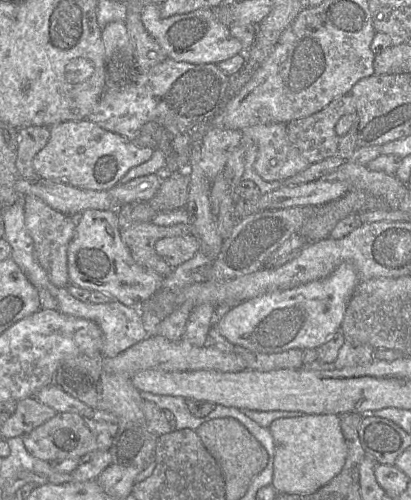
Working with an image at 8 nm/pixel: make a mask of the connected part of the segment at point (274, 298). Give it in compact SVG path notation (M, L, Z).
M348 262L340 264L327 277L292 289L262 294L235 304L216 324L217 331L230 343L264 354L274 354L289 349L318 348L341 327L346 308L360 279L355 267Z

